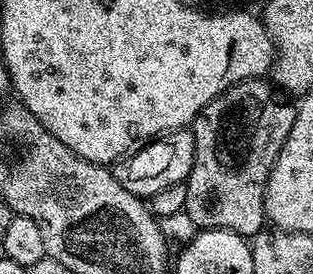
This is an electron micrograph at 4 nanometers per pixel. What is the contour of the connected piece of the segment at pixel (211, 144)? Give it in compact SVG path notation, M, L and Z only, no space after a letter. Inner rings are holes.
M268 79L240 80L207 106L203 106L203 110L193 120L191 131L195 138L195 158L191 174L184 183L187 190L184 215L189 216L191 223L198 224L198 229L222 228L252 238L266 227L265 197L269 175L287 142L287 134L291 134L291 126L295 126L297 121L296 107L285 100L276 100L273 92L274 85Z

